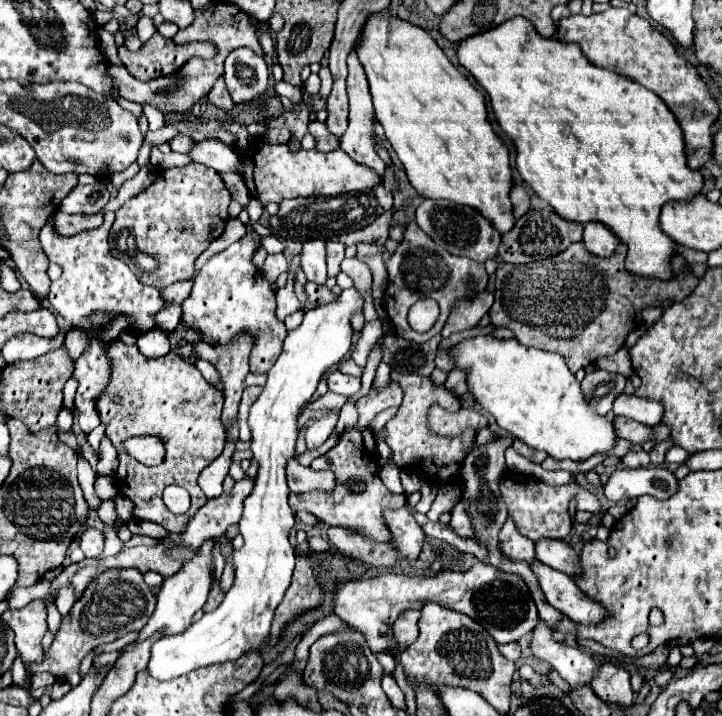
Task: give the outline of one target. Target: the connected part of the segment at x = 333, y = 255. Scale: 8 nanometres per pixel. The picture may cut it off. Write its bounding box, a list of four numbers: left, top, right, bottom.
[326,241,344,277]

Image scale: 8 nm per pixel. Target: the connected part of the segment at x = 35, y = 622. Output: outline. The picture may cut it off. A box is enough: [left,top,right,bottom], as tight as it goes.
[2,601,46,667]

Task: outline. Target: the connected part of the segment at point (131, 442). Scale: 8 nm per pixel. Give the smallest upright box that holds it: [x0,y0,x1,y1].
[124,437,164,465]

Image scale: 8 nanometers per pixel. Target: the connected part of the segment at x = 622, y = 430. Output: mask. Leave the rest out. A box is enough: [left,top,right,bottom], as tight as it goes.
[614,417,652,443]

